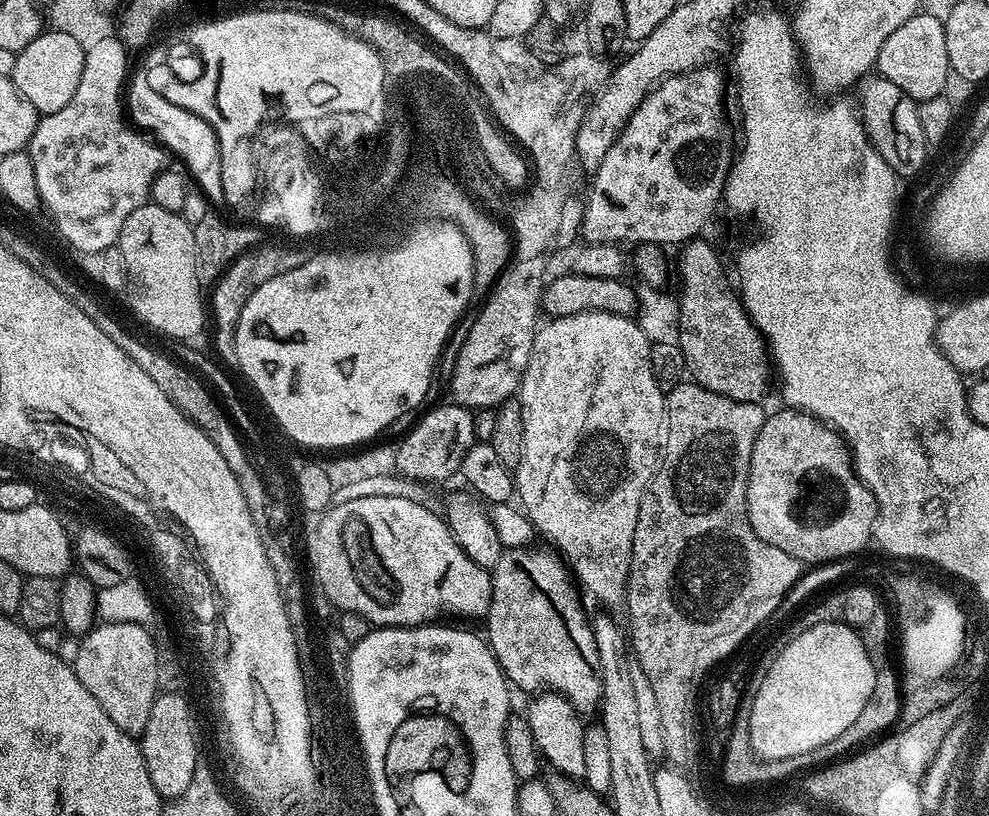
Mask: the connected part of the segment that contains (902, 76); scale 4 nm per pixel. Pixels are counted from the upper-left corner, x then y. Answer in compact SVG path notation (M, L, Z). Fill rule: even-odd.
M921 10L912 16L886 42L876 59L875 71L886 77L898 90L902 90L911 100L923 102L941 95L948 84L950 69L946 54L946 30L943 19L931 16L927 10Z

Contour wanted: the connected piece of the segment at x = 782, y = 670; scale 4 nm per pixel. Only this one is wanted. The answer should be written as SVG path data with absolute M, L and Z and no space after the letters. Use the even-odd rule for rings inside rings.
M825 622L813 628L807 628L802 634L793 636L782 652L775 654L772 665L755 687L756 697L752 700L752 709L746 713L750 742L754 747L760 748L760 752L764 756L776 756L781 762L788 762L788 760L794 759L795 756L804 756L807 752L814 751L815 748L816 751L823 750L829 742L842 734L842 730L846 730L846 726L850 726L850 722L854 722L854 718L858 718L858 714L862 714L862 706L866 706L866 702L874 690L874 666L868 657L868 649L860 641L857 629L849 628L846 624Z

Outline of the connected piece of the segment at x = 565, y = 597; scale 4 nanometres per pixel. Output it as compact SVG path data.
M547 547L510 548L501 551L492 569L492 597L486 617L486 639L496 655L500 669L513 689L521 688L527 694L539 694L545 690L565 696L581 714L595 713L600 707L602 682L598 666L598 650L594 646L594 634L589 617L576 597L577 585L566 567L565 561Z

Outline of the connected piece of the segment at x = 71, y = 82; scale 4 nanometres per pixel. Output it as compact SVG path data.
M55 30L41 31L21 52L16 53L14 74L11 80L14 86L34 106L36 111L49 116L54 110L62 110L70 98L74 98L74 90L78 90L78 78L82 78L84 53L86 49L68 34Z

